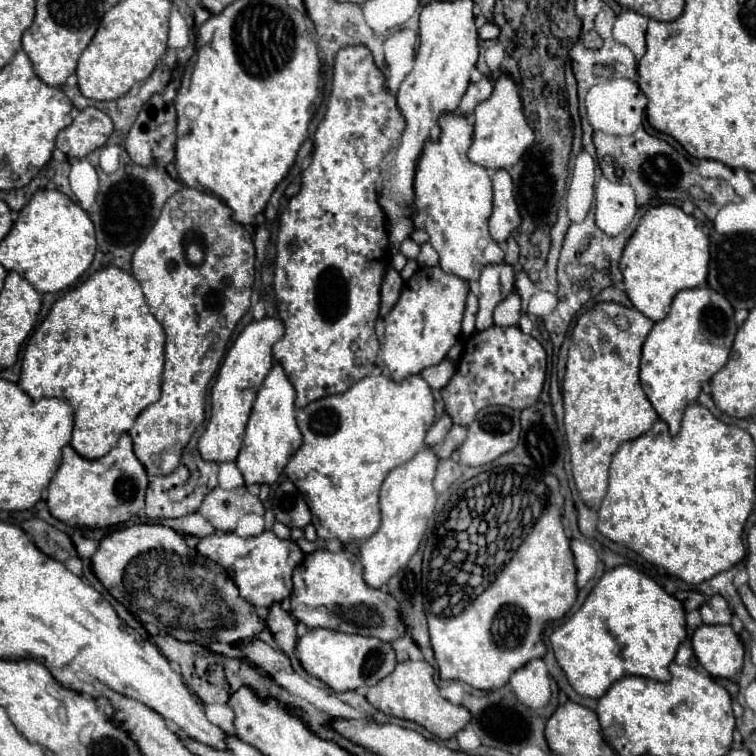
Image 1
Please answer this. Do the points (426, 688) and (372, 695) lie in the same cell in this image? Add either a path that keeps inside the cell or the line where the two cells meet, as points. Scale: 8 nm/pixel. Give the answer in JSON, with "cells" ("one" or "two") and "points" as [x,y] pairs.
{"cells":"one","points":[[399,690]]}

